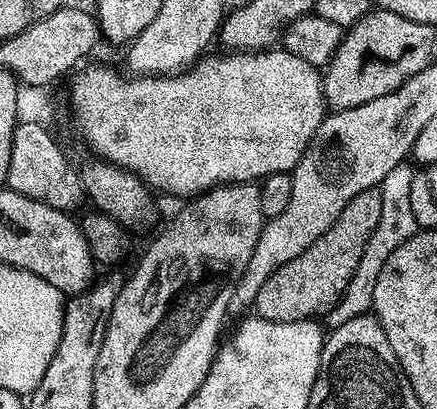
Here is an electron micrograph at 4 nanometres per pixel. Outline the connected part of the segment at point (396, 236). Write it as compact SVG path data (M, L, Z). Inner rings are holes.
M410 163L400 164L391 170L391 173L387 174L383 183L379 185L382 199L382 213L379 214L379 223L375 226L371 238L368 239L367 247L363 250L363 257L355 268L355 274L352 275L347 290L336 306L330 308L324 315L323 322L328 329L338 328L344 322L350 321L351 318L364 316L372 309L375 282L379 278L383 266L386 265L387 258L419 230L411 205L411 182L414 181L414 171L414 167Z

